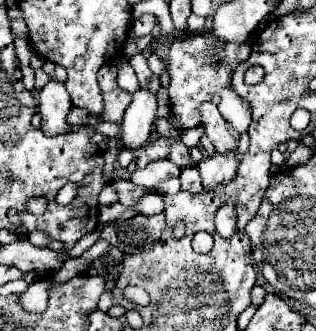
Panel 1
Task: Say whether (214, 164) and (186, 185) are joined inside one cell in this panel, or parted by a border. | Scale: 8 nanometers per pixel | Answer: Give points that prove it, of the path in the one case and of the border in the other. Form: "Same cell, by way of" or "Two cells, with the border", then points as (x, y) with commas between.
Two cells, with the border (196, 166), (199, 170), (200, 178), (202, 179), (202, 184), (204, 188)

